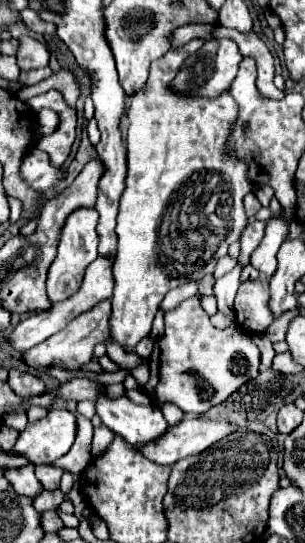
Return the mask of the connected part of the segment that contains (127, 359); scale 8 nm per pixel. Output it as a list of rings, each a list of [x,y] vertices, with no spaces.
[[[102,300],[100,304],[96,304],[90,312],[78,316],[78,320],[72,320],[72,324],[68,324],[68,328],[56,332],[54,336],[50,336],[48,340],[44,340],[42,344],[30,348],[30,350],[24,350],[22,352],[22,360],[36,368],[36,370],[42,370],[42,372],[48,372],[52,366],[60,366],[64,370],[78,370],[82,368],[86,362],[90,362],[92,358],[92,350],[96,344],[106,344],[106,354],[110,356],[112,362],[116,362],[122,370],[130,370],[134,366],[138,366],[140,362],[144,362],[140,356],[136,354],[128,354],[120,348],[120,344],[116,344],[112,340],[112,334],[110,334],[110,300]]]

